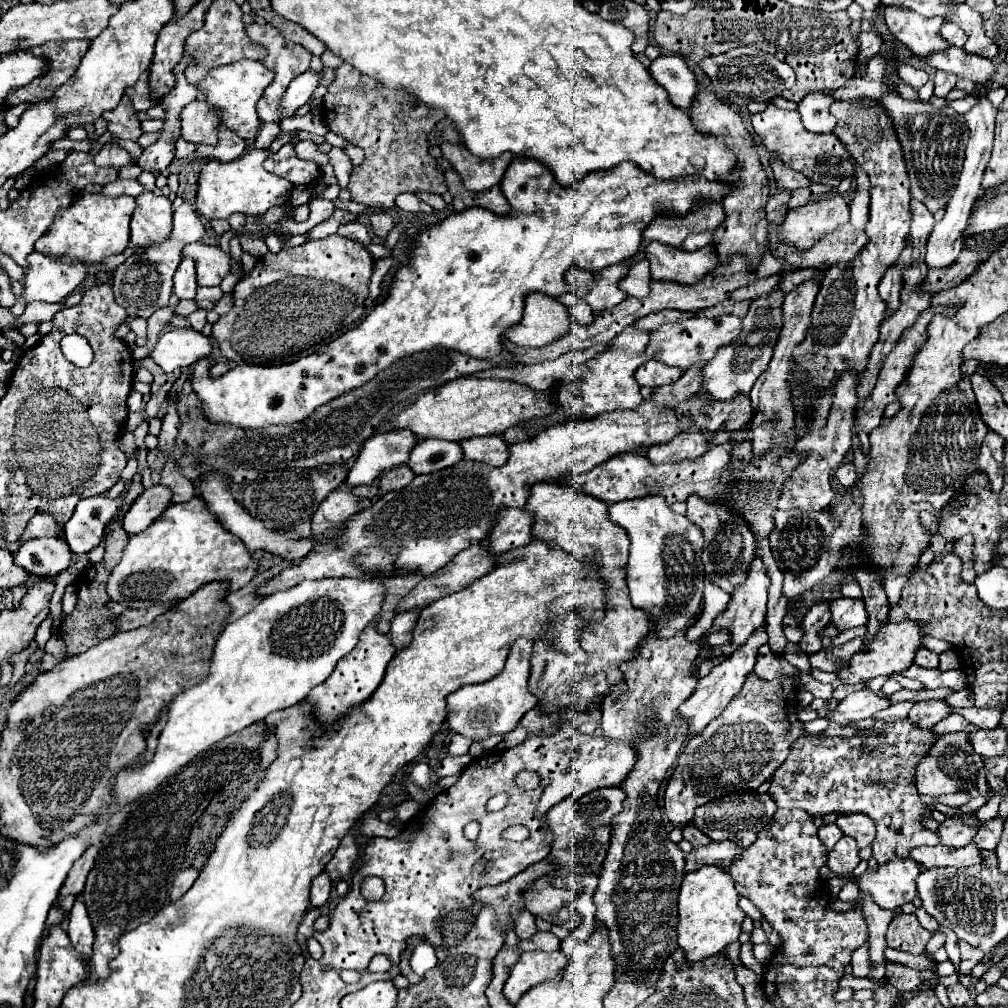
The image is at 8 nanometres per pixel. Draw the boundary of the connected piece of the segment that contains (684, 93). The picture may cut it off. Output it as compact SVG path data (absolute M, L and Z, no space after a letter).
M658 56L650 66L650 74L662 88L666 88L674 106L684 112L690 110L698 92L698 82L680 56Z

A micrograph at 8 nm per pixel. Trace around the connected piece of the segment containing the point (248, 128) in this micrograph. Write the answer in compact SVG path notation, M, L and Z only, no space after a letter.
M240 60L232 62L228 66L218 66L212 72L206 74L206 78L200 82L200 86L206 90L202 94L202 100L208 100L210 104L218 106L218 114L222 116L222 124L230 130L234 130L240 138L252 140L258 134L258 114L256 114L256 102L264 94L266 86L270 84L274 72L270 72L262 62L254 60Z

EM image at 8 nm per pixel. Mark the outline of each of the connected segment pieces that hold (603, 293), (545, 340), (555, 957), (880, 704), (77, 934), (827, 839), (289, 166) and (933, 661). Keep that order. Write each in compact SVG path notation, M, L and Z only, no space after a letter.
M628 264L608 266L608 268L602 268L600 272L590 272L584 268L568 268L566 281L576 288L576 296L586 300L594 312L602 312L606 308L614 308L616 304L620 304L626 298L626 292L622 292L618 288L618 280L622 280L622 276L626 274L626 268L628 268Z
M530 292L524 298L524 316L506 330L506 338L518 346L540 348L554 342L570 328L570 316L564 304L542 292Z
M562 950L556 952L524 952L520 960L512 966L510 978L504 986L504 996L510 1004L516 1004L530 988L546 980L558 980L562 968L566 966L566 956Z
M864 688L860 692L854 692L846 696L838 708L832 712L832 716L826 716L834 724L852 724L864 718L872 718L876 712L890 706L890 698L884 692L872 692L870 688Z
M76 900L70 916L68 916L68 936L72 946L82 954L82 956L92 956L92 942L94 942L94 930L86 912L86 906Z
M822 824L822 826L818 828L818 836L820 836L820 840L828 846L828 850L832 850L834 844L842 838L842 830L838 830L836 824Z
M284 144L276 154L270 154L264 168L276 176L290 180L294 186L310 186L312 182L320 180L320 168L314 162L300 160L296 156L294 144Z
M920 650L916 654L914 664L916 666L922 666L922 668L938 668L938 654L934 654L930 650Z

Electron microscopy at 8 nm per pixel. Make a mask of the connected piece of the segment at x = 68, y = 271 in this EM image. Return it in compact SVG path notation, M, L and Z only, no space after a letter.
M32 252L30 254L30 268L24 276L24 292L22 298L26 304L40 300L40 302L60 302L64 300L70 292L74 292L84 280L88 278L88 264L78 262L68 256L46 256L42 252Z

